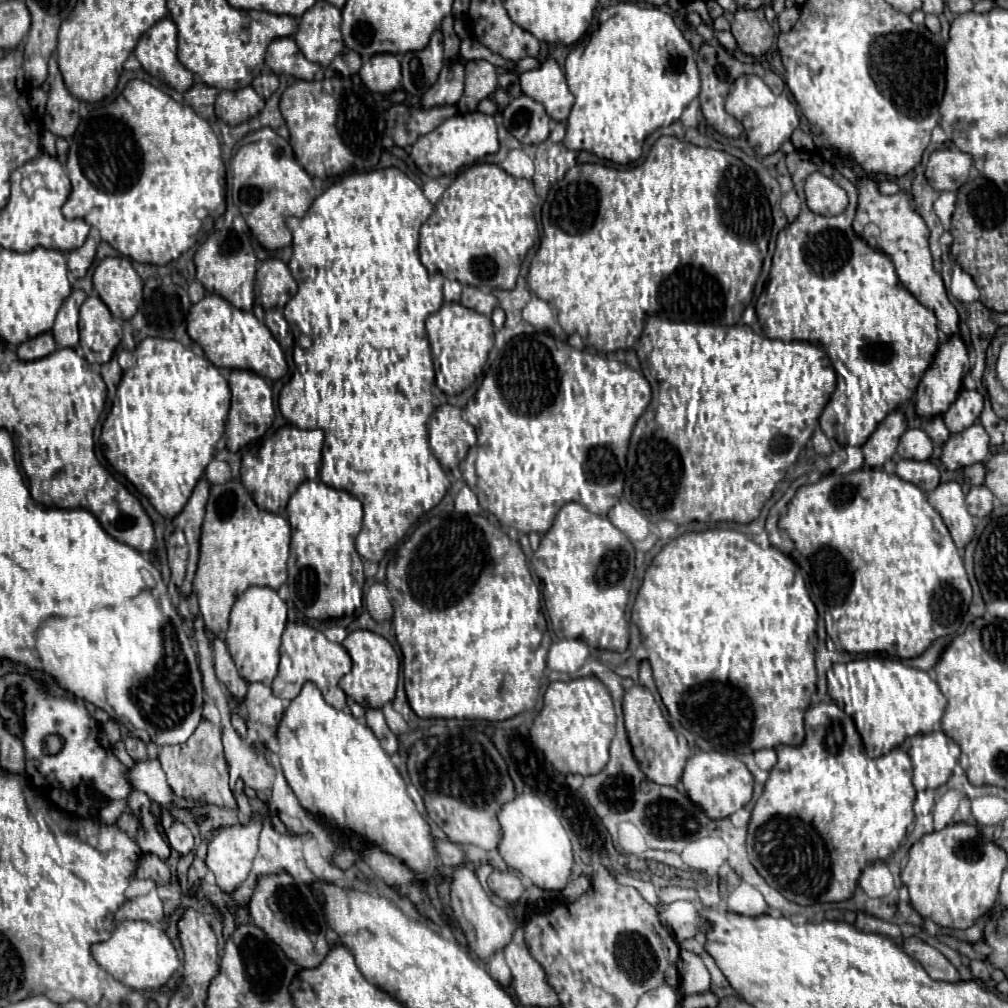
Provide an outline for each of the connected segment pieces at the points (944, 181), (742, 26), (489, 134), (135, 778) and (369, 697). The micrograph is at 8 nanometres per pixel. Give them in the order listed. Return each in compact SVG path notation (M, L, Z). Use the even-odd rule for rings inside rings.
M934 151L926 165L926 179L936 191L956 193L968 179L972 159L962 151Z
M740 7L732 19L732 35L740 51L752 57L764 55L774 41L774 31L766 21L762 9L752 11Z
M460 113L456 117L446 119L440 127L430 131L430 135L422 135L410 149L410 157L418 165L422 173L428 177L440 177L448 173L456 173L460 167L474 165L478 159L496 153L500 147L496 123L490 115L484 113Z
M136 761L134 767L126 771L126 779L134 789L144 791L160 807L174 805L176 795L168 785L166 775L158 761Z
M358 629L348 633L348 637L342 641L342 647L352 657L352 671L339 682L340 688L346 695L364 707L378 707L378 709L384 703L392 701L400 671L400 661L394 647L382 635L376 635L368 629Z

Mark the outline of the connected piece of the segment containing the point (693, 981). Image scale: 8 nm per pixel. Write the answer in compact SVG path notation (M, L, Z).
M680 949L678 973L680 973L680 989L684 995L706 993L710 989L710 973L706 965L702 963L700 955L688 949Z

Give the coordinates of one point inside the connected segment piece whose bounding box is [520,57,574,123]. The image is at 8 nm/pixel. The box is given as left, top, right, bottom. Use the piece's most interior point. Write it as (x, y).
(546, 84)

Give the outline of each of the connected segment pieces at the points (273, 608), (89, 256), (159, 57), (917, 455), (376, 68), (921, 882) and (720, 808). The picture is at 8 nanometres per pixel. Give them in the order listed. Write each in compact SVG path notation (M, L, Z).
M250 587L234 603L230 613L230 627L226 631L226 645L238 667L238 673L248 683L260 681L272 685L278 671L280 635L286 627L286 603L270 587Z
M88 237L82 247L72 249L68 253L68 269L72 271L72 275L74 277L84 277L88 267L94 261L94 255L96 255L96 241L92 237Z
M166 17L150 27L138 39L134 55L142 63L144 71L160 77L176 91L182 93L192 85L194 75L176 57L176 25L172 19Z
M908 429L898 445L898 453L904 459L930 459L932 455L932 439L922 429Z
M392 53L372 55L360 69L360 77L370 91L388 93L400 85L400 61Z
M952 823L952 825L946 825L942 831L932 831L928 835L924 835L910 847L908 863L902 869L900 877L902 877L902 883L910 891L912 907L922 917L930 917L940 927L966 929L978 917L988 913L992 909L992 905L996 903L1004 869L1006 869L1006 853L1000 847L996 847L992 841L988 841L976 825Z
M721 750L698 751L684 767L682 775L688 797L698 803L710 819L724 819L742 809L752 799L752 773L737 755Z

